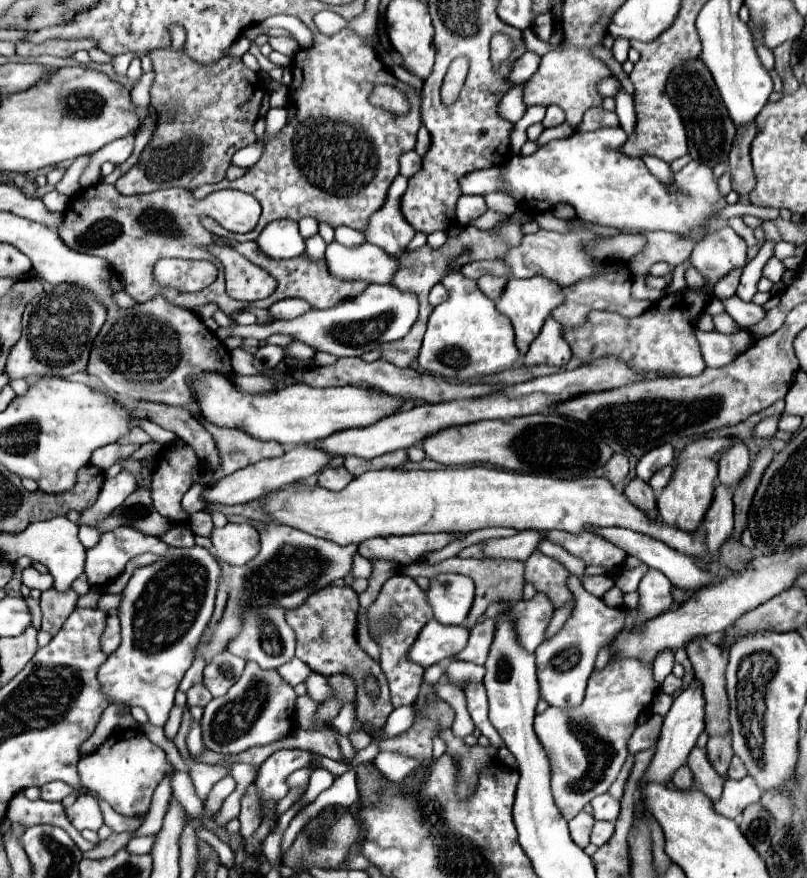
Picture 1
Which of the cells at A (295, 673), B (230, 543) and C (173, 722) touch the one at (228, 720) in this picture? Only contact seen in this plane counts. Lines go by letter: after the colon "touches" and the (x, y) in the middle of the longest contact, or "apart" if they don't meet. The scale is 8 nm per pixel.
A: touches (284, 678)
B: apart
C: apart

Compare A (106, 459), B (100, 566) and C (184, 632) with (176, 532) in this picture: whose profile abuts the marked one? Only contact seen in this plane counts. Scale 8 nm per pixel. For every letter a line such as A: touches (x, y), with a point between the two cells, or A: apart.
A: apart
B: touches (164, 542)
C: touches (183, 548)

